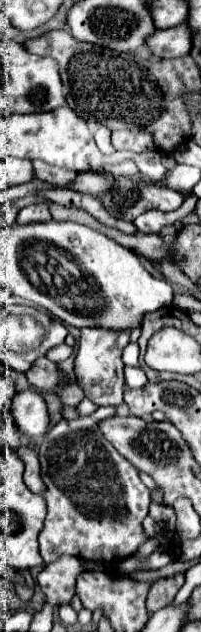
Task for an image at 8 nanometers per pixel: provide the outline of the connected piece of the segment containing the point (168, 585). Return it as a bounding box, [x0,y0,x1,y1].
[147,572,185,614]

